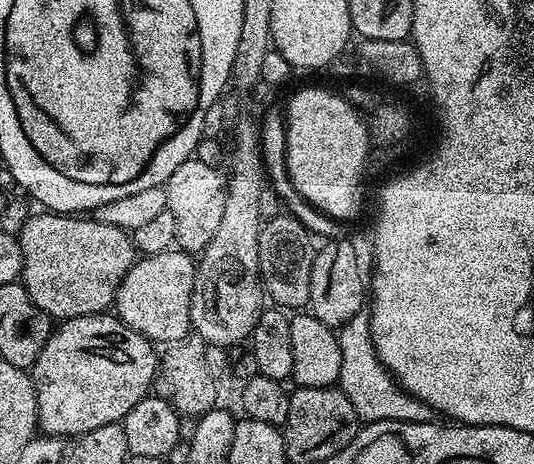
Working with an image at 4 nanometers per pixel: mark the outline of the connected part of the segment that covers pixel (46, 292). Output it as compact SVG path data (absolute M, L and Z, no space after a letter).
M39 213L43 215L35 215L32 219L27 219L23 223L23 228L17 231L19 248L23 254L23 273L21 282L23 288L29 293L29 297L37 309L41 309L45 314L50 315L52 320L62 321L65 319L76 319L77 317L85 317L86 315L102 315L115 302L115 294L121 285L121 281L125 277L125 273L129 273L129 269L135 264L137 252L135 249L134 238L128 232L122 231L117 225L105 225L101 221L97 221L94 217L80 217L75 213Z

